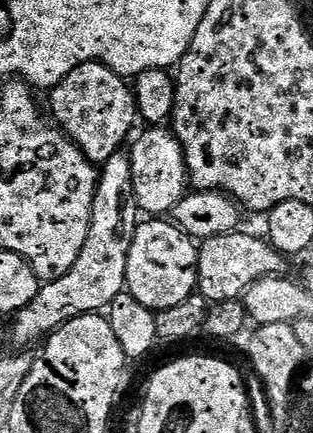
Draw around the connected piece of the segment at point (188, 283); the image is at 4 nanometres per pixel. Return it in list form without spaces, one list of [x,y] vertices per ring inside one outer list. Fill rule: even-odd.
[[[144,219],[137,224],[126,267],[127,292],[153,311],[178,307],[197,292],[196,268],[200,251],[197,242],[168,219]]]

